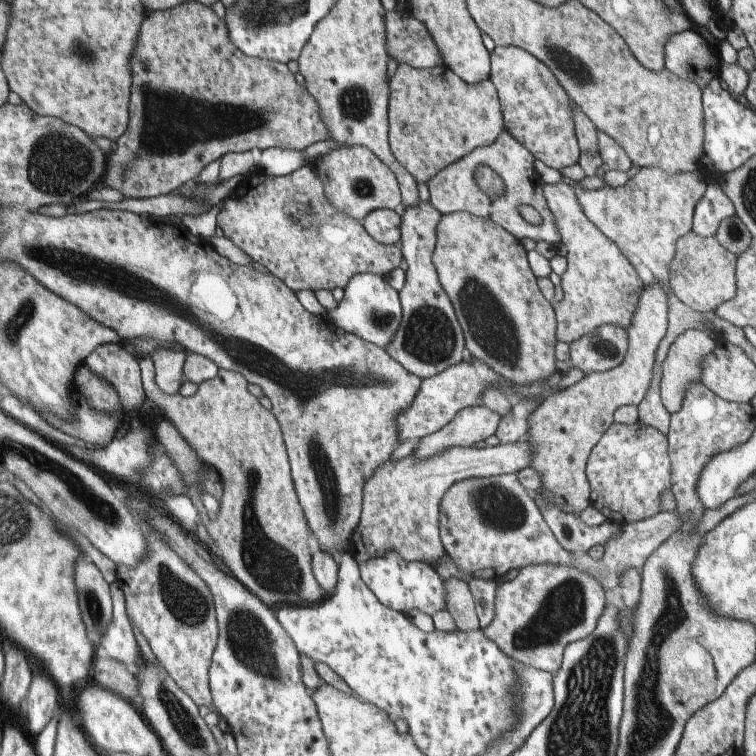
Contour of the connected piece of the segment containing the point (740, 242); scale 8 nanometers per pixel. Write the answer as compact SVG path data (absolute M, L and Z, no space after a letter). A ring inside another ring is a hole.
M736 216L724 219L713 236L717 243L736 258L743 255L750 244L750 233Z

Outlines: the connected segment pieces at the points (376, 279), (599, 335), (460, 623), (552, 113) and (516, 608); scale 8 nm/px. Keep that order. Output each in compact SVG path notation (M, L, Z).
M358 273L349 278L343 298L337 307L326 312L326 319L348 335L383 349L390 344L402 316L398 292L386 281L387 277L374 273Z
M615 324L600 325L569 343L571 365L587 375L617 367L628 348L626 330Z
M458 579L443 581L447 592L446 611L453 618L458 630L471 631L474 628L474 602L467 584Z
M495 46L490 53L488 80L498 97L504 130L534 159L557 172L578 162L580 149L574 136L573 104L549 68L521 48Z
M529 565L517 570L512 580L496 586L495 617L481 632L517 665L553 676L560 668L563 650L593 631L607 598L608 593L593 576L571 566Z

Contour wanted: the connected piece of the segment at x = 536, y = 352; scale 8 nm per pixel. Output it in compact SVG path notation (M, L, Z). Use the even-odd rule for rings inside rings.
M462 211L443 213L436 225L436 240L434 241L434 250L432 251L430 260L439 285L452 305L454 316L462 331L464 346L473 359L485 364L497 377L506 381L511 387L527 387L533 384L545 383L552 379L552 376L556 377L556 360L553 358L554 331L556 326L554 313L551 304L540 294L536 286L536 277L530 270L526 252L517 239L509 235L509 232L506 232L501 226L491 223L491 220L475 217L473 214Z

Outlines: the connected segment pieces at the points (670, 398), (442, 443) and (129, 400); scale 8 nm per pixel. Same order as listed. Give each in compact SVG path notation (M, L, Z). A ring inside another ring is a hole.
M683 332L677 336L669 346L662 363L662 378L660 383L660 402L663 409L671 416L680 410L684 393L689 383L700 380L700 360L710 354L716 346L716 337L713 333Z
M472 405L458 411L441 429L417 441L417 448L410 455L427 459L447 448L470 447L495 433L501 416L484 405Z
M122 342L98 345L82 362L113 388L125 413L137 413L145 402L138 359L124 350Z

